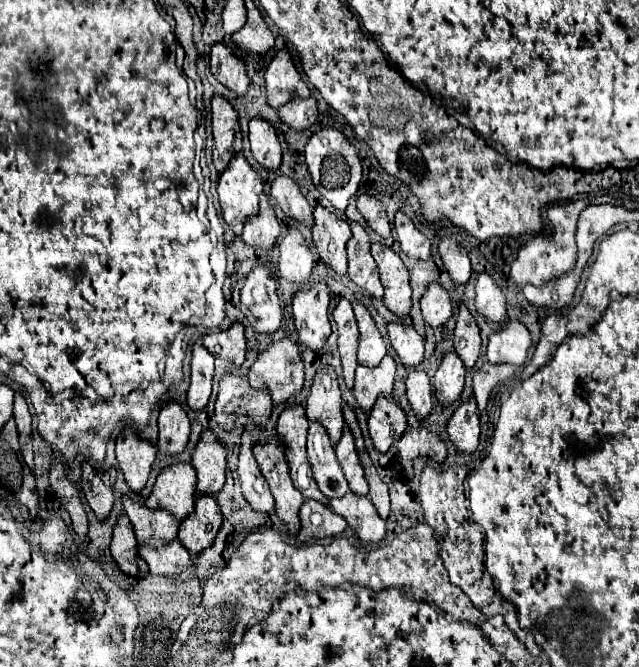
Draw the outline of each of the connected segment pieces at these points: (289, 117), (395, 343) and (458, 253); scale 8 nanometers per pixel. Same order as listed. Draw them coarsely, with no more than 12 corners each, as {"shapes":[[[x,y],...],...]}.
{"shapes":[[[312,95],[292,97],[278,109],[280,121],[306,131],[318,121]],[[390,321],[388,337],[404,365],[424,357],[424,337],[414,325]],[[452,237],[438,245],[444,267],[456,283],[470,279],[470,257]]]}

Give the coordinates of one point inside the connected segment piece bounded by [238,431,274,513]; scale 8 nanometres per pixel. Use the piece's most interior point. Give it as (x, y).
(254, 487)

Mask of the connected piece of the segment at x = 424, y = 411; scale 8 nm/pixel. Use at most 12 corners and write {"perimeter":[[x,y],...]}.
{"perimeter":[[422,369],[406,379],[406,397],[418,419],[432,409],[432,385]]}

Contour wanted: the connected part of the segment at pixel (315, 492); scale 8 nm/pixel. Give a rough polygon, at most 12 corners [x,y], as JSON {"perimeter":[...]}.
{"perimeter":[[312,475],[306,481],[310,485],[302,491],[304,499],[316,499],[324,505],[330,501],[322,495],[316,487],[316,481]]}

